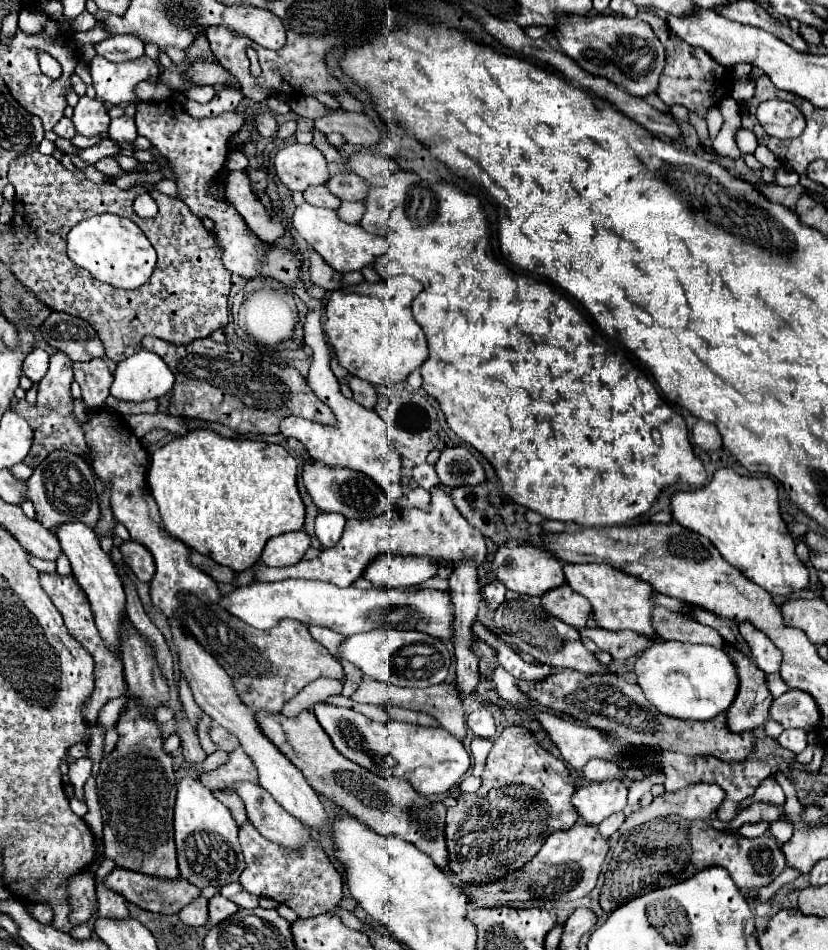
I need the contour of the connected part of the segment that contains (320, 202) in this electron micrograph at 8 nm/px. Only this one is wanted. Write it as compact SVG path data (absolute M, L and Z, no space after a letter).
M311 186L305 190L305 200L313 206L323 206L323 208L333 208L337 210L341 206L341 200L333 196L327 186Z

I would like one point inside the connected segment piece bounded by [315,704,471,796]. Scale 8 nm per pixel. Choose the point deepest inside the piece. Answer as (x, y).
(431, 759)

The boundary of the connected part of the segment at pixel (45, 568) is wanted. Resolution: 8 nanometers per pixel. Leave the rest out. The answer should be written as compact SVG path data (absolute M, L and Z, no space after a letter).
M29 556L29 564L39 570L39 572L55 572L55 562L53 560L43 560L43 558L37 558L37 556Z

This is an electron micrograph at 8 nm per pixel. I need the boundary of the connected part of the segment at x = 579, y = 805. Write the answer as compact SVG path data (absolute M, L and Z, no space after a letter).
M621 780L591 782L577 788L571 800L583 824L599 826L605 818L627 806L627 786Z

